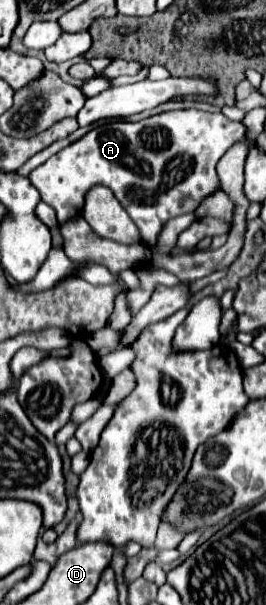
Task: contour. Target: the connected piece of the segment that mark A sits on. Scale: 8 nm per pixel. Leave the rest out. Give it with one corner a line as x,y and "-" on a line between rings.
199,109
167,111
137,123
115,121
91,129
55,153
47,163
37,167
29,179
41,193
41,201
55,209
59,225
79,217
85,193
93,185
109,187
139,227
145,247
151,249
169,219
195,211
205,197
221,189
215,167
245,135
247,127
243,123
233,123
223,113

